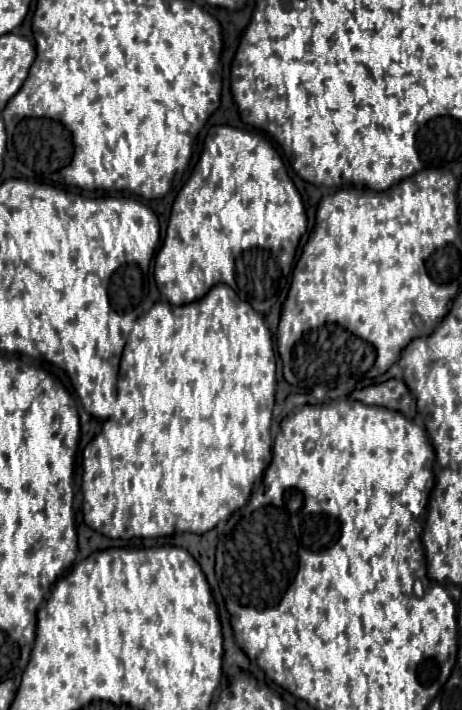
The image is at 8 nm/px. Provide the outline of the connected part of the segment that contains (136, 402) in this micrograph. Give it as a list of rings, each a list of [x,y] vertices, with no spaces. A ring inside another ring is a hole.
[[[216,284],[202,300],[188,306],[172,306],[168,302],[158,302],[150,312],[140,316],[128,336],[120,362],[120,378],[116,392],[116,416],[102,423],[101,432],[86,446],[82,452],[83,475],[81,493],[83,499],[84,522],[108,536],[108,538],[158,538],[172,536],[180,532],[206,534],[218,522],[228,520],[252,494],[256,480],[264,476],[268,462],[272,460],[272,436],[270,436],[270,418],[274,408],[276,392],[276,358],[272,346],[272,334],[264,324],[264,318],[252,310],[252,306],[238,298],[238,294],[226,286]],[[186,376],[196,376],[196,382],[190,382]]]

